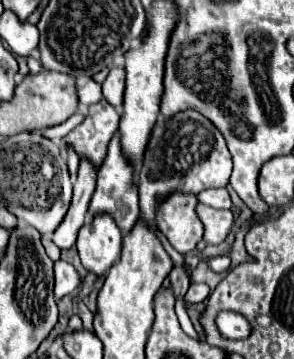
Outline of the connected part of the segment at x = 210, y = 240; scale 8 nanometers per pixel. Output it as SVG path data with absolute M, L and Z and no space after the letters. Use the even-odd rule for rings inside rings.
M198 204L196 214L198 214L200 222L204 224L204 242L206 244L220 244L232 226L232 212Z

